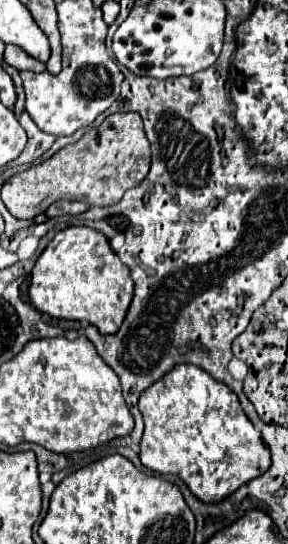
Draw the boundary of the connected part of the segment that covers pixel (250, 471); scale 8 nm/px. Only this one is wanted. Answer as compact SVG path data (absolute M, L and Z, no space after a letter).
M180 363L168 371L140 395L138 405L146 425L140 441L142 465L156 473L178 475L200 501L218 503L270 467L270 449L262 441L260 431L248 421L236 393L196 365Z

